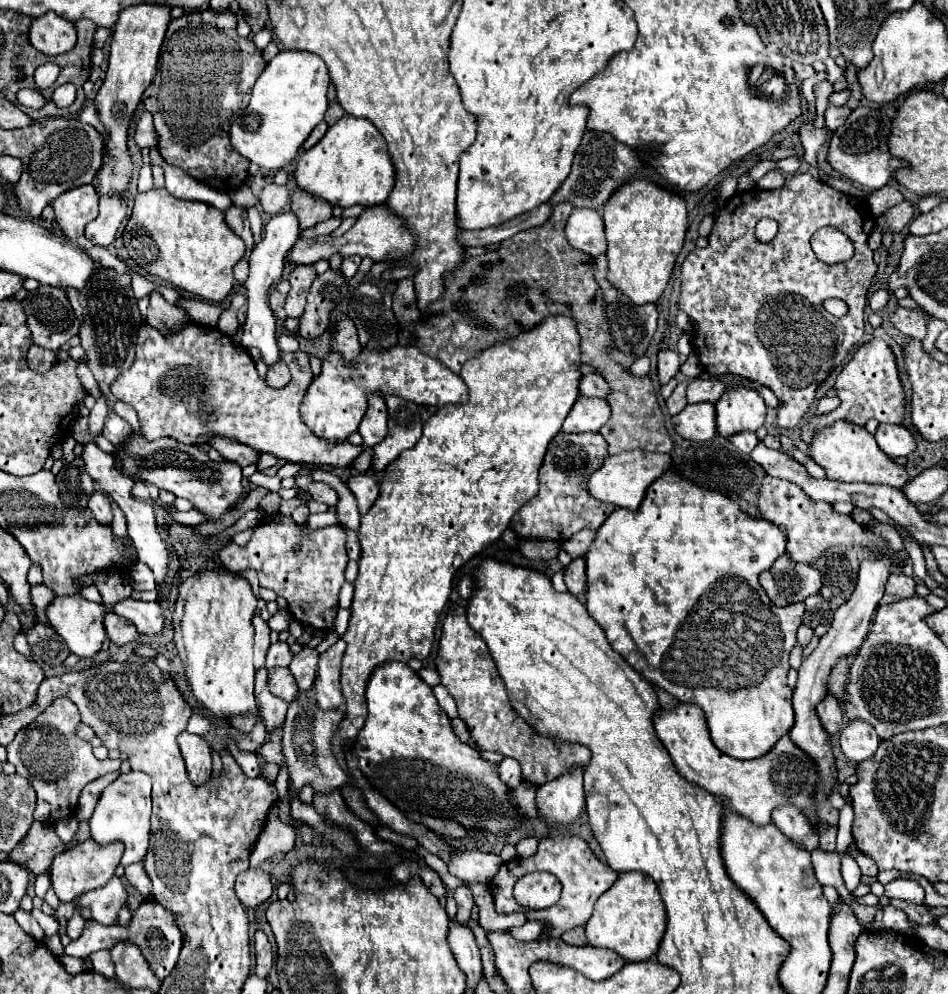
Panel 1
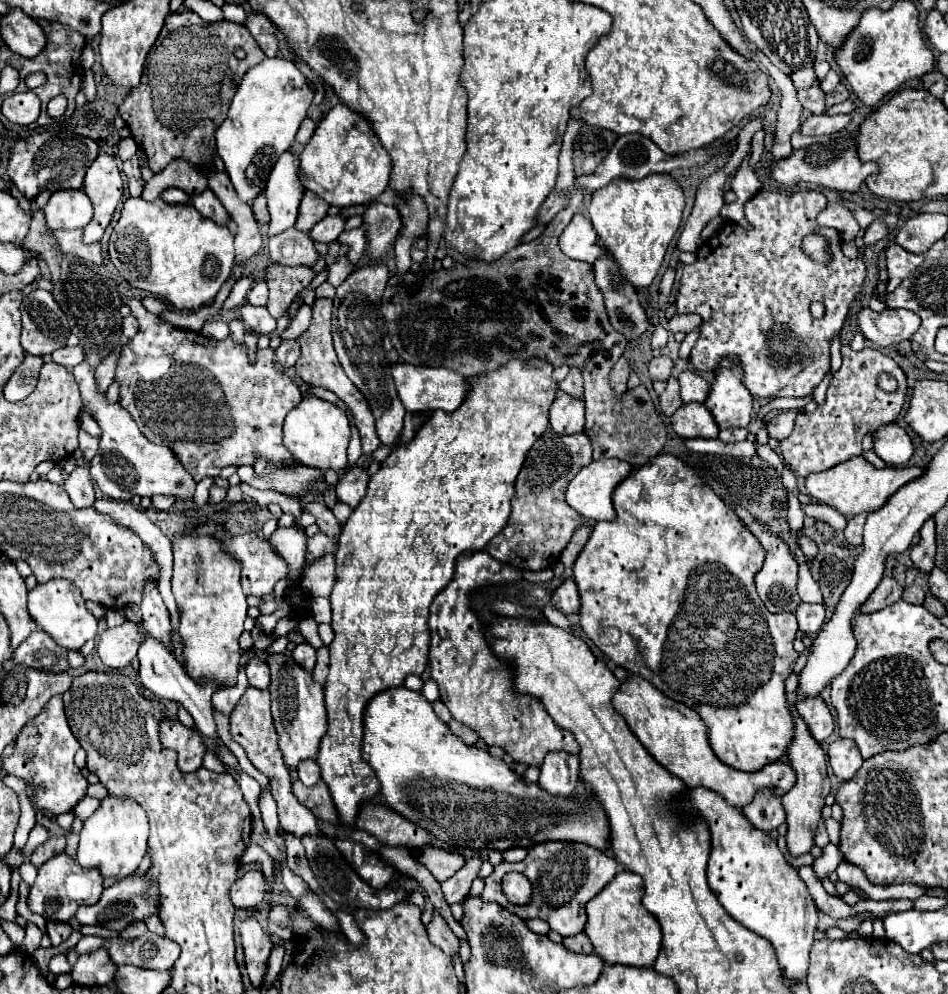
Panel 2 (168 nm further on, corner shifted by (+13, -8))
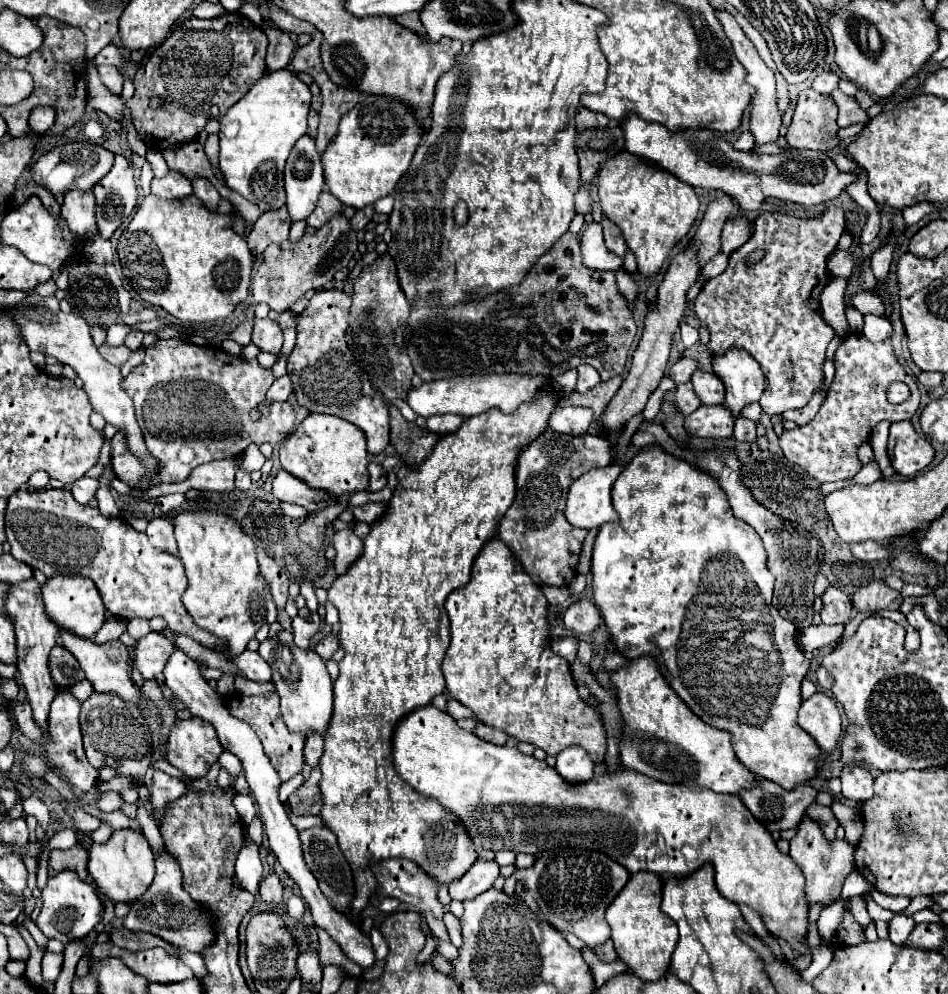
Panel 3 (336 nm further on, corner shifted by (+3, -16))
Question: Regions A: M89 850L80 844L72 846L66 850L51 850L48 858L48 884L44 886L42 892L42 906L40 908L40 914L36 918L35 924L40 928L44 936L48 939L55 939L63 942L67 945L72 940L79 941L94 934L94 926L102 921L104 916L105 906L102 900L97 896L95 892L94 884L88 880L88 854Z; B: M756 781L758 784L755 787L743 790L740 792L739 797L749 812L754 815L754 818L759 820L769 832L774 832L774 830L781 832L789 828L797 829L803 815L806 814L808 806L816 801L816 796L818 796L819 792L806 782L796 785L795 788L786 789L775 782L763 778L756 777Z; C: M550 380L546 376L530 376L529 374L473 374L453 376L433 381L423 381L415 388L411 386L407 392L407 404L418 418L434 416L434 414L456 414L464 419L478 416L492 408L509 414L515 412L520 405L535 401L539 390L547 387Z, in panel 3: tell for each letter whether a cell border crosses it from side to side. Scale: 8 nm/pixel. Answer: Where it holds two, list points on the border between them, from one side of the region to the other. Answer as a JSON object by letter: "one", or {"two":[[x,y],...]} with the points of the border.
{"A":{"two":[[50,877],[63,869],[68,869],[82,879],[87,880]]},"B":"one","C":"one"}

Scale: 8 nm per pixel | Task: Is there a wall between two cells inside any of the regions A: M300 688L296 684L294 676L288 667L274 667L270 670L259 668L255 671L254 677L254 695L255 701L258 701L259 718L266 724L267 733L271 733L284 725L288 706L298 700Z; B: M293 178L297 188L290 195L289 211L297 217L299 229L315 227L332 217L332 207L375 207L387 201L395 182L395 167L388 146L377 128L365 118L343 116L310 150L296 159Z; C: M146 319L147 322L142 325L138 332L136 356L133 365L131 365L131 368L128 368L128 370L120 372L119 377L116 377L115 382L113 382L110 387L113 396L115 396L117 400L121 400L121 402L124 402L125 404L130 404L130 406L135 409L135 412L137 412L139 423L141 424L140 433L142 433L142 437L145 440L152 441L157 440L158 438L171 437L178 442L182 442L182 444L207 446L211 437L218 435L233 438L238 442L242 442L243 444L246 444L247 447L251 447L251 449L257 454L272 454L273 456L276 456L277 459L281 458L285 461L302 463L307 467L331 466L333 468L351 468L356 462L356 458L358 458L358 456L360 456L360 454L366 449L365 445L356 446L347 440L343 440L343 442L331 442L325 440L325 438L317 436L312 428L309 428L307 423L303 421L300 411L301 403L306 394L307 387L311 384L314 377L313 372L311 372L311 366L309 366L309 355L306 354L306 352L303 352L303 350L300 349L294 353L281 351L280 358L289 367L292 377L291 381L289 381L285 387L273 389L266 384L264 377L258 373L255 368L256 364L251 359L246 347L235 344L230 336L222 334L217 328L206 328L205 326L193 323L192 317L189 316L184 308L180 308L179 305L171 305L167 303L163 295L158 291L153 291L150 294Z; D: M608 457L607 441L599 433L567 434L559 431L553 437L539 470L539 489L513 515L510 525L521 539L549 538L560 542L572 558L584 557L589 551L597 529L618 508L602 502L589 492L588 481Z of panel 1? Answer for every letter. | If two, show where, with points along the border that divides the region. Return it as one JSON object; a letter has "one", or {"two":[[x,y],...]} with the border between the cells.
{"A":{"two":[[268,670],[268,690],[289,704]]},"B":{"two":[[297,188],[328,202],[332,206]]},"C":{"two":[[193,323],[185,326],[176,334],[167,336],[161,334],[149,324],[145,324]]},"D":{"two":[[595,531],[584,528],[560,542]]}}

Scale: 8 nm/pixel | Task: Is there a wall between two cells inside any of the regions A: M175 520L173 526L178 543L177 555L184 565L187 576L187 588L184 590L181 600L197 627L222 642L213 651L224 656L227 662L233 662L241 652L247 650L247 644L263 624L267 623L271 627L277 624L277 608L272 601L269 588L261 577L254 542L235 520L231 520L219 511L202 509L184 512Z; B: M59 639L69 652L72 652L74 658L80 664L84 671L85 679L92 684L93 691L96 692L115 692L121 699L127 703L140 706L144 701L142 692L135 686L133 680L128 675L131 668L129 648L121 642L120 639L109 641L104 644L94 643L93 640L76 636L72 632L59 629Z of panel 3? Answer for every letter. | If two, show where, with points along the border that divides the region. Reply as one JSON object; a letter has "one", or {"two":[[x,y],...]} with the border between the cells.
{"A":"one","B":"one"}

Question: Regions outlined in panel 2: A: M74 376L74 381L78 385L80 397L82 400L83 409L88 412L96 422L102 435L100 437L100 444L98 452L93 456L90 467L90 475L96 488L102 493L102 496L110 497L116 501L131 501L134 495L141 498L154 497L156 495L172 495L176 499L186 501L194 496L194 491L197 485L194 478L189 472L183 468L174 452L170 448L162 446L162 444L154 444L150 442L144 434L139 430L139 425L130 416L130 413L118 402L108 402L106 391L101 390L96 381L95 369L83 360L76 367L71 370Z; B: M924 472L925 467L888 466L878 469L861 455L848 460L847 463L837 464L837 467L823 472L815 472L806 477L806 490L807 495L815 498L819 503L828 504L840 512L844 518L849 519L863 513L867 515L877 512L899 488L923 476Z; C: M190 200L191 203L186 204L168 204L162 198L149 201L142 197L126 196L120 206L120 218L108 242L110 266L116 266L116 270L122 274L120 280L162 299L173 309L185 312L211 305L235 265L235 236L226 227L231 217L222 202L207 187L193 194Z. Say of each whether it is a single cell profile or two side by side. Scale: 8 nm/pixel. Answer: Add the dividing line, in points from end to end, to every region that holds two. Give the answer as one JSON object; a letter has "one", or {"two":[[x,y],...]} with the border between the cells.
{"A":"one","B":"one","C":{"two":[[191,202],[191,205],[205,217],[225,225]]}}

